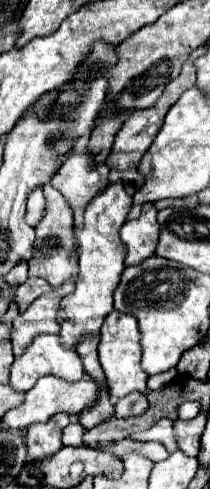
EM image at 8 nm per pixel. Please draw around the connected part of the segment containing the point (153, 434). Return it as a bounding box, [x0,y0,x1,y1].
[130,418,178,454]

